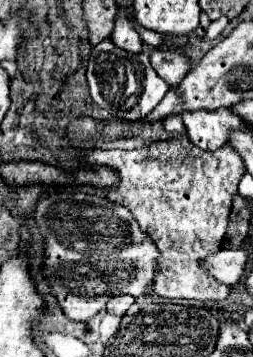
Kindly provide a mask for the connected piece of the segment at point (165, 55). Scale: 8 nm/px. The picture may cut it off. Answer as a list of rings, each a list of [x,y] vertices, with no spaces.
[[[173,49],[153,51],[151,61],[153,61],[153,67],[157,69],[157,73],[169,83],[170,87],[179,85],[185,77],[185,73],[191,69],[191,59]]]

